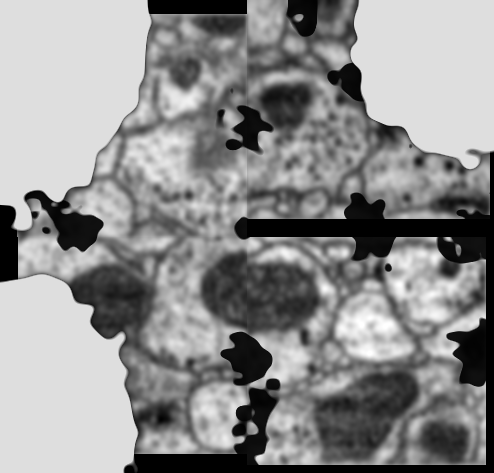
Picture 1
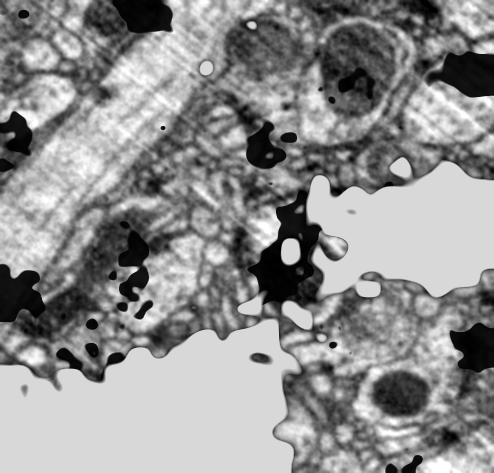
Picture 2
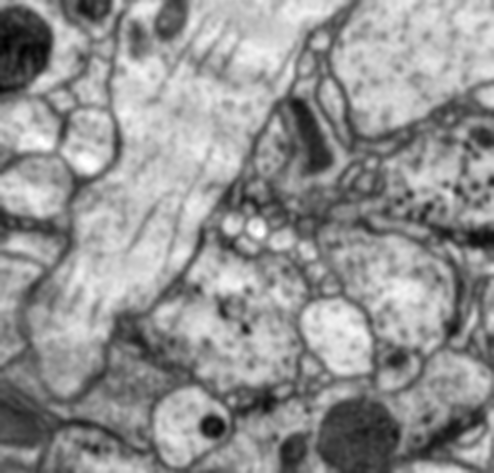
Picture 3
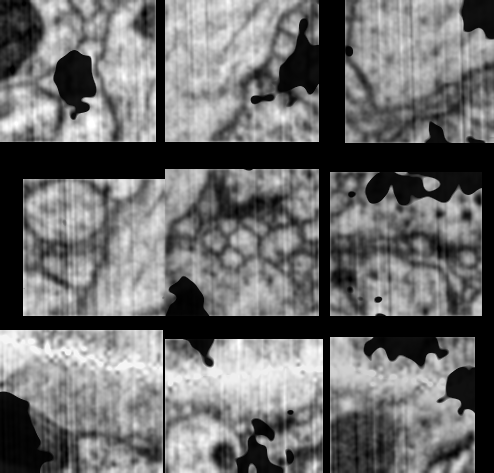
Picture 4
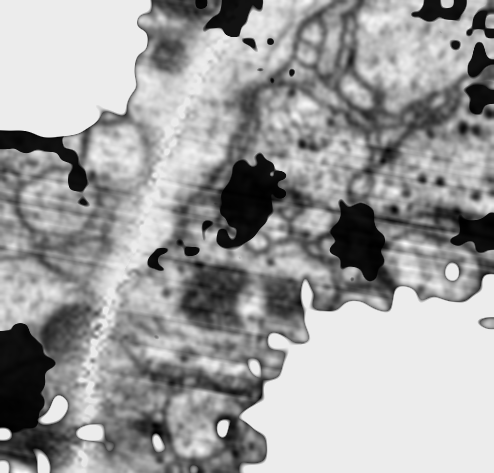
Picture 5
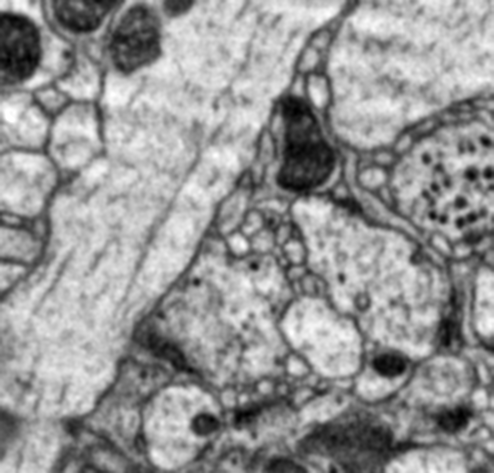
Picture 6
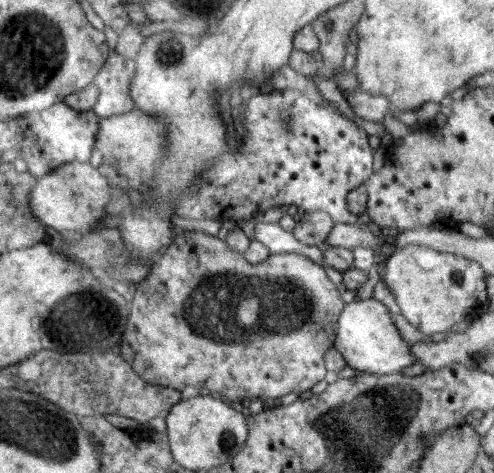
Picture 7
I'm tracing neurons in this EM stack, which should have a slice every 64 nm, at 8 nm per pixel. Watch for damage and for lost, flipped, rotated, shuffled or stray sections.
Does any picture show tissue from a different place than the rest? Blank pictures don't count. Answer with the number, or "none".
2

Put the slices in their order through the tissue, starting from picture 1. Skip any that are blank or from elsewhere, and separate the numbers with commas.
1, 7, 5, 4, 3, 6

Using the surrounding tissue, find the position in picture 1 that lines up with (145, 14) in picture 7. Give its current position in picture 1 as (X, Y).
(162, 27)

